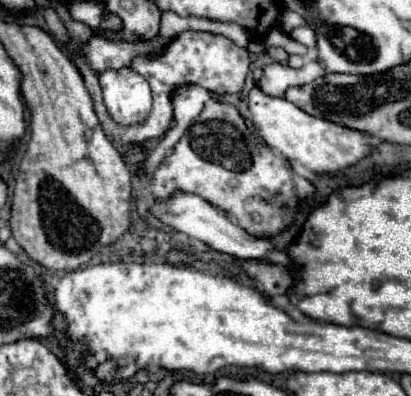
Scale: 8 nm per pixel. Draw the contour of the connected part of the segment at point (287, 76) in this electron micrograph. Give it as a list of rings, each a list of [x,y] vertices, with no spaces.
[[[316,60],[306,62],[302,68],[290,68],[280,62],[272,62],[264,66],[264,74],[260,78],[260,88],[268,96],[284,96],[290,86],[302,86],[312,82],[314,78],[322,76],[324,70],[318,66]]]

